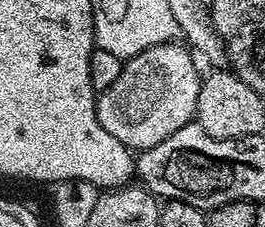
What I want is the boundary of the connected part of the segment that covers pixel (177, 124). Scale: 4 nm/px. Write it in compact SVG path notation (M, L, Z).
M175 45L151 46L145 52L126 59L117 80L98 91L95 99L97 120L101 120L101 126L105 132L109 132L109 136L117 136L117 140L121 140L121 144L125 144L132 152L153 148L195 117L201 73L195 67L196 59L192 51L187 48L182 50Z

